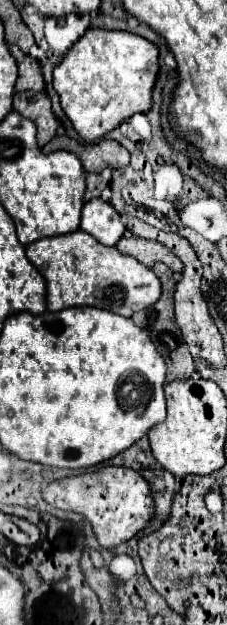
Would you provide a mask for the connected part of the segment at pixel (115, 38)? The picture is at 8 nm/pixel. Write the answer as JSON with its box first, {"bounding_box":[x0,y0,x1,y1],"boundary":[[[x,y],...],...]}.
{"bounding_box":[53,29,159,141],"boundary":[[[87,29],[53,69],[53,87],[75,131],[85,141],[95,141],[113,131],[135,113],[147,113],[153,105],[151,91],[159,73],[159,49],[133,33]]]}

